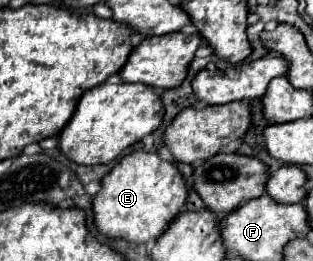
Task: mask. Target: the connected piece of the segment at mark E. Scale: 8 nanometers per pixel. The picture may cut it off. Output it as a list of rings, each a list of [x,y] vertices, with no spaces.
[[[134,151],[102,179],[102,191],[94,197],[94,221],[104,235],[148,243],[150,239],[158,239],[172,219],[182,213],[186,199],[188,185],[170,161],[164,161],[154,151]]]

